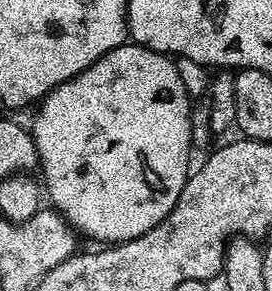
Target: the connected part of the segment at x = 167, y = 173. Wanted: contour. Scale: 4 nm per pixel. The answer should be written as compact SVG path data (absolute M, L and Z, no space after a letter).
M126 43L120 45L119 47L115 47L107 55L103 55L100 59L94 61L93 64L87 66L79 75L75 75L71 79L67 79L61 85L56 85L56 87L54 87L54 89L43 98L40 104L36 106L36 109L38 108L37 118L33 121L33 127L31 126L31 134L34 145L37 148L39 172L41 171L42 177L40 177L40 180L43 182L43 193L47 198L47 201L47 196L49 196L50 202L48 201L48 204L52 206L52 208L56 210L56 212L59 213L78 234L82 235L82 233L86 233L87 236L94 237L97 241L103 241L99 243L122 243L124 241L134 241L137 237L141 237L145 233L156 228L157 225L162 225L163 222L169 218L169 212L175 207L177 200L179 199L179 195L183 191L185 182L188 181L191 176L191 165L189 169L189 140L193 137L193 129L189 126L189 93L185 90L185 81L181 78L181 73L177 70L177 65L173 61L176 60L174 60L172 56L163 53L156 53L154 49L148 49L147 47L143 47L142 45L136 43Z

